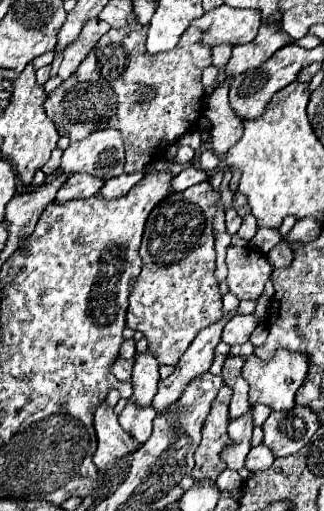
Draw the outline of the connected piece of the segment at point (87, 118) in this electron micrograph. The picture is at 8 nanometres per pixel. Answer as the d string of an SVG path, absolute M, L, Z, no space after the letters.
M130 16L126 28L108 30L78 66L78 72L64 80L44 102L48 118L72 142L104 128L120 130L126 148L126 174L140 172L156 162L156 152L162 160L170 144L194 130L202 116L202 70L212 64L212 48L198 44L194 28L184 32L176 48L154 56L144 48L146 32L148 28L138 24L134 16Z

